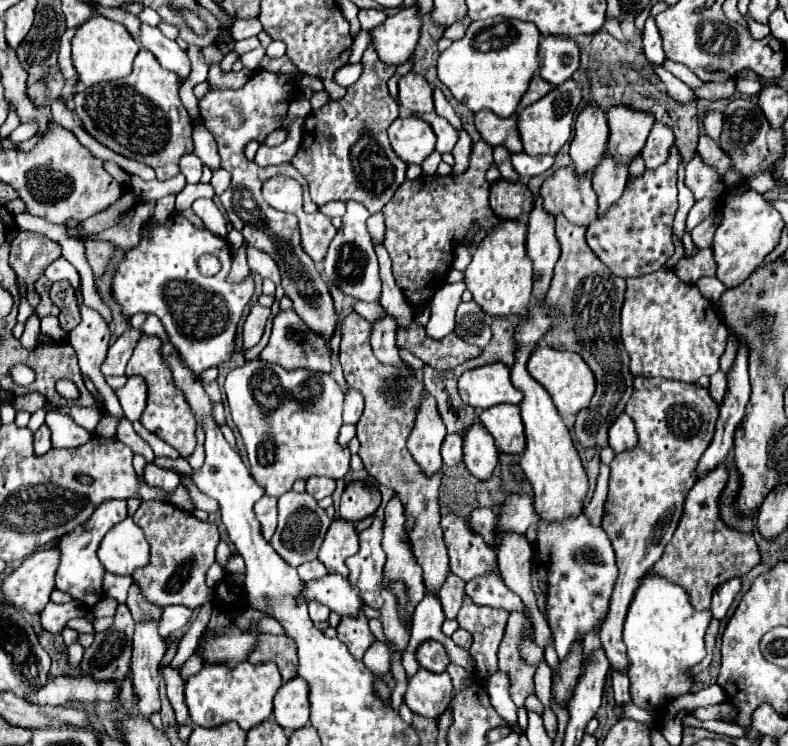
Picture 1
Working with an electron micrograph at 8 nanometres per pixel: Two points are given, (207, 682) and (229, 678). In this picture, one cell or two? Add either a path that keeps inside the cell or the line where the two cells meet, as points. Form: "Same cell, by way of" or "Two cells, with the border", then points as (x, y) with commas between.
Same cell, by way of (210, 676)

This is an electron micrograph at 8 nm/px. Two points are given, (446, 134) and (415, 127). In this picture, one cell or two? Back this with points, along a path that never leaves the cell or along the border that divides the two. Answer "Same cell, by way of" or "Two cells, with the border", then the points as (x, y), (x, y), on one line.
Two cells, with the border (420, 115), (421, 118), (424, 119), (424, 121), (427, 121), (430, 124), (432, 131), (436, 134), (437, 143), (435, 146), (435, 150)

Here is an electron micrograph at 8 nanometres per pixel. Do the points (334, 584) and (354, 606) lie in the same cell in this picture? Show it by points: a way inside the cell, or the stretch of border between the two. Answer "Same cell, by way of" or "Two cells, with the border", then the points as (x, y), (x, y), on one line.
Same cell, by way of (345, 595)

